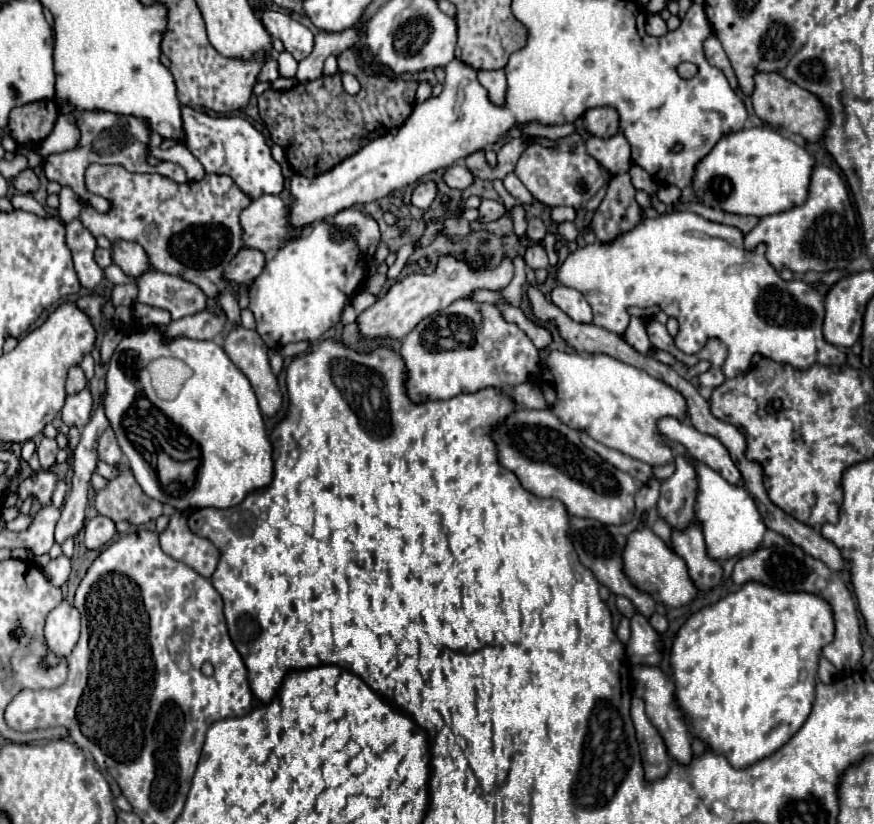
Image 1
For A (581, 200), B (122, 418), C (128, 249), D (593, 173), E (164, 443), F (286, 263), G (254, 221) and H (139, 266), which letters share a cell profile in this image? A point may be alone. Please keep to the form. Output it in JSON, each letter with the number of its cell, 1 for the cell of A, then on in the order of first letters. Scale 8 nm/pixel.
{"A":1,"B":2,"C":3,"D":1,"E":2,"F":4,"G":5,"H":3}

